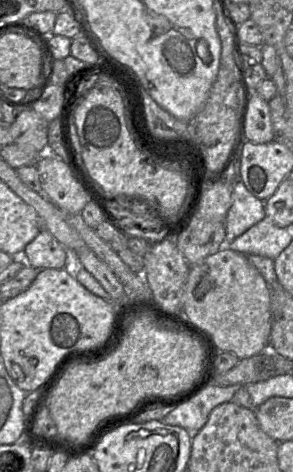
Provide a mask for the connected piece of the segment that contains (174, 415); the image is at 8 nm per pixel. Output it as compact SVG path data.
M205 385L192 399L173 408L162 420L164 424L184 428L191 440L208 421L211 411L223 403L231 402L243 385Z

